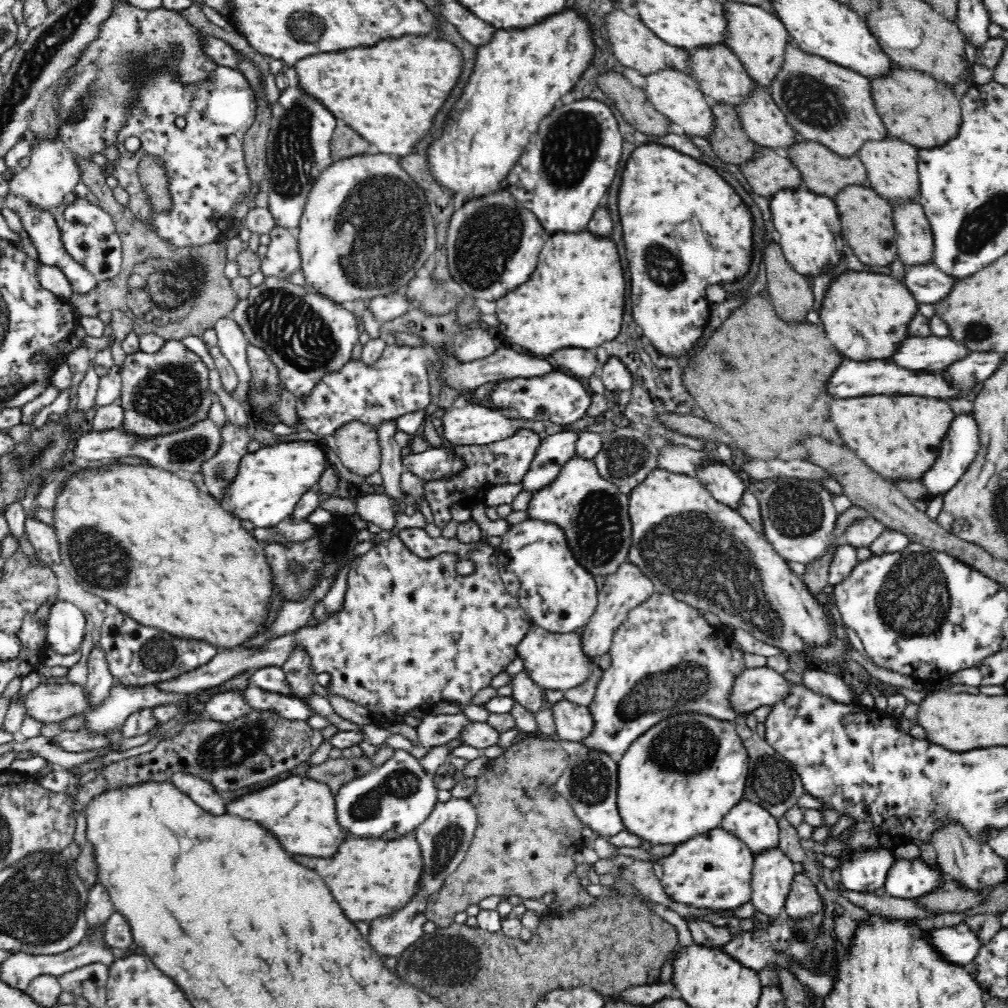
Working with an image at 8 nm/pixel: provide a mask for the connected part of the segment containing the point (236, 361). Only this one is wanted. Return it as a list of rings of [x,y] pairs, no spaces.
[[[232,314],[217,320],[214,332],[218,336],[217,346],[222,349],[223,355],[230,361],[239,376],[239,385],[234,390],[234,395],[247,406],[248,380],[251,376],[247,355],[249,341]]]

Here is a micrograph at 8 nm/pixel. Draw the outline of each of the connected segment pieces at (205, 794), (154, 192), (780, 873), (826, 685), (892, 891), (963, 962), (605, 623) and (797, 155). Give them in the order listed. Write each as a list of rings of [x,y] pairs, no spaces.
[[[176,773],[172,776],[171,783],[180,793],[190,797],[202,811],[212,816],[227,814],[224,799],[204,781],[186,773]]]
[[[144,157],[139,164],[139,173],[143,181],[143,187],[156,205],[158,211],[170,210],[170,202],[168,191],[166,191],[166,183],[164,183],[164,171],[160,169],[160,165],[150,159]]]
[[[779,848],[757,853],[751,880],[754,910],[776,920],[784,912],[796,875],[794,862]]]
[[[817,668],[805,669],[802,674],[803,686],[806,686],[810,691],[832,697],[834,701],[842,703],[852,703],[852,693],[849,686],[846,686],[843,678],[834,676],[828,672]]]
[[[921,858],[912,860],[898,859],[890,868],[885,889],[891,896],[896,898],[916,898],[930,890],[934,890],[940,883],[940,870],[933,870]]]
[[[966,923],[922,931],[926,943],[939,954],[939,958],[952,965],[968,968],[982,948]]]
[[[628,561],[618,566],[616,572],[606,576],[600,592],[597,594],[597,607],[589,620],[579,631],[580,649],[584,659],[588,659],[590,666],[598,666],[602,656],[611,651],[617,628],[624,624],[633,608],[636,608],[655,591],[652,581],[642,575],[642,571]]]
[[[801,136],[795,137],[794,142],[786,146],[782,152],[790,159],[796,170],[800,171],[802,185],[820,195],[834,199],[836,192],[842,190],[846,184],[867,183],[866,169],[857,153],[842,156],[821,142]]]

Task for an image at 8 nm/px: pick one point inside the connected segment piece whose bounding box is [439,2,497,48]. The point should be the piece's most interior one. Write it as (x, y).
(476, 32)

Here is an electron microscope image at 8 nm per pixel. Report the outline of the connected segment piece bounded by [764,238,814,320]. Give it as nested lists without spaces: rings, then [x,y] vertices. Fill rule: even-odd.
[[[770,242],[764,246],[767,287],[770,300],[784,316],[784,320],[804,320],[806,312],[812,308],[810,279],[794,269],[784,257],[780,243]]]

